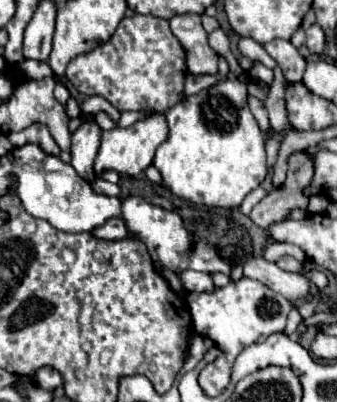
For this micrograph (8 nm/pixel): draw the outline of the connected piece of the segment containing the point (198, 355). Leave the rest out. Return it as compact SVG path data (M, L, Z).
M194 336L188 342L188 352L186 352L186 360L184 366L180 370L180 374L184 374L186 370L192 370L196 366L196 362L200 362L204 358L204 354L214 346L214 342L206 336Z

